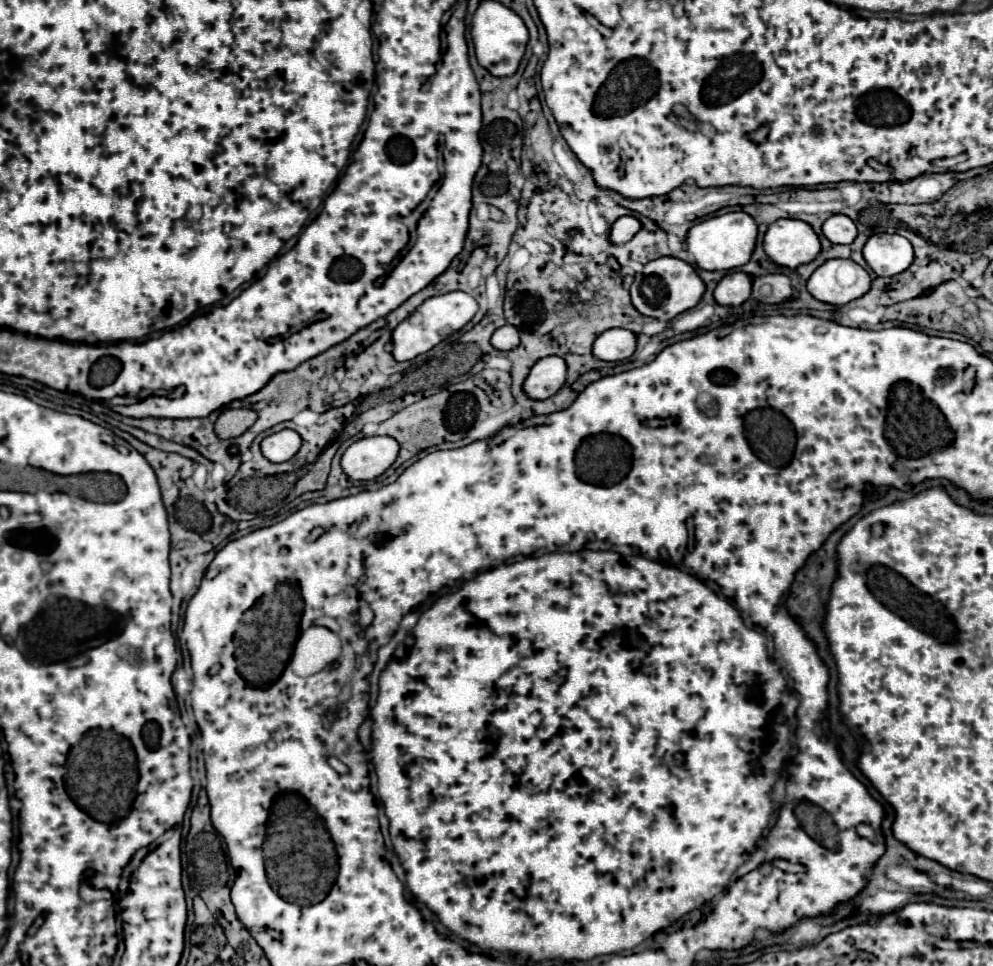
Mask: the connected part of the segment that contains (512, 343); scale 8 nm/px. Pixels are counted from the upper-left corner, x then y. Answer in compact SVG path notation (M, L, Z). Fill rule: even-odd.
M504 325L494 331L492 335L492 345L500 351L510 351L520 343L518 339L518 329L514 325Z

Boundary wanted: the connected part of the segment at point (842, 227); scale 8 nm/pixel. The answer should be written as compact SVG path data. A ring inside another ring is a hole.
M832 215L822 225L824 235L832 243L852 243L856 239L856 225L846 215Z

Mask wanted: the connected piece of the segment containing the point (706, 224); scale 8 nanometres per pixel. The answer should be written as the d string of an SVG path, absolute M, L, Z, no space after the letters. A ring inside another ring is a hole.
M742 211L724 213L724 215L716 215L716 217L710 217L706 221L696 223L688 231L686 249L688 249L688 253L692 253L694 263L700 269L730 271L730 269L738 269L750 261L754 245L756 245L756 235L758 235L756 221L748 213L742 213Z

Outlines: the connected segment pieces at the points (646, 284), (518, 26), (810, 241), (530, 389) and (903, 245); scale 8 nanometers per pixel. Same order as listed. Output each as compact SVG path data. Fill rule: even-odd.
M660 257L660 259L650 261L648 265L644 265L644 271L634 277L630 295L632 295L634 307L642 315L656 317L660 321L670 321L676 315L696 307L698 301L702 299L704 291L706 291L706 283L700 279L700 275L696 273L696 269L692 265L688 265L686 261L676 259L676 257Z
M484 1L484 3L480 3L480 7L476 9L476 13L472 17L470 33L472 33L474 47L476 47L478 63L484 69L488 69L496 77L506 77L506 75L516 73L516 69L524 57L526 43L528 43L528 29L520 15L516 15L512 9L508 9L500 1Z
M778 219L764 235L764 251L780 267L796 269L814 261L822 251L822 245L808 223L798 219Z
M558 355L544 357L532 367L528 379L524 381L524 391L532 399L548 399L564 385L566 371L568 365L562 357Z
M878 233L866 241L864 259L876 275L892 277L910 267L914 253L912 253L912 245L906 237Z

